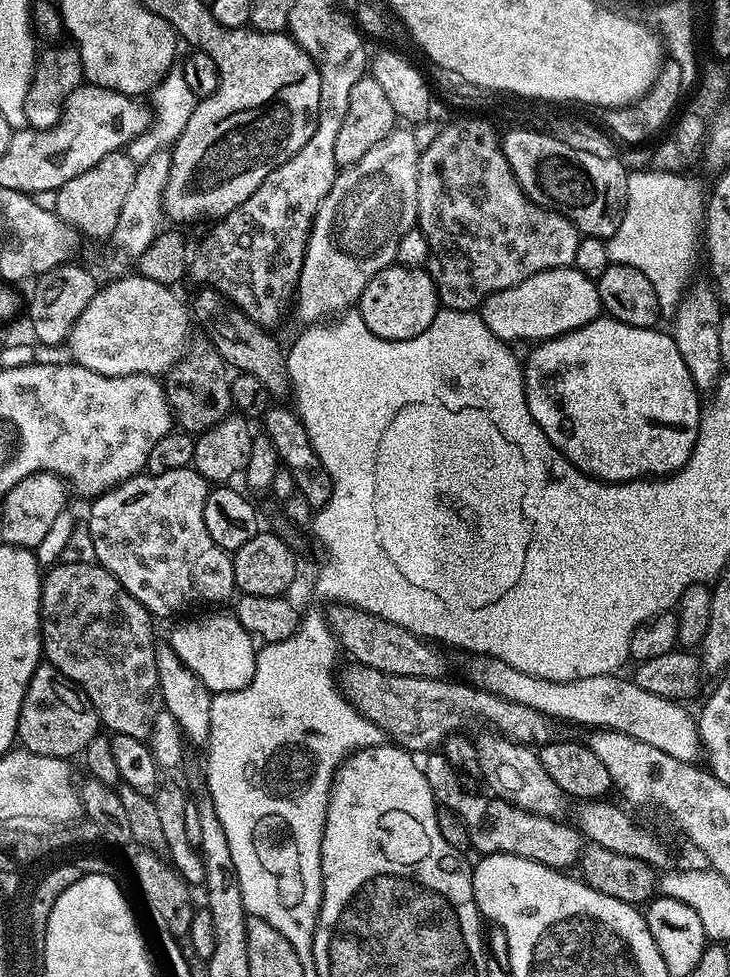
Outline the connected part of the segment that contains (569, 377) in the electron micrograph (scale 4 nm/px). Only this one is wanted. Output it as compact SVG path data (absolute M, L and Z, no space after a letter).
M604 314L573 332L567 332L556 336L552 340L546 340L535 345L536 348L528 356L528 361L523 361L524 389L526 390L526 402L530 406L530 414L534 422L550 438L550 442L563 454L575 468L585 472L587 476L594 476L598 480L610 484L627 484L630 480L643 480L645 478L663 478L672 475L673 472L684 467L684 463L690 458L690 454L696 445L696 439L700 433L700 408L701 393L694 386L694 378L690 378L690 370L686 370L686 362L682 362L682 354L678 350L675 339L656 328L635 328L629 324L623 324Z

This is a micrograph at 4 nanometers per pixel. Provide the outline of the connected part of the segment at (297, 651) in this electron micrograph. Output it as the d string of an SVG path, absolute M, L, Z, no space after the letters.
M305 615L296 632L290 638L286 638L277 644L264 644L256 653L256 669L254 670L254 678L242 690L234 690L233 692L218 692L212 697L212 705L210 706L210 734L206 745L208 752L208 792L210 802L214 806L214 810L218 814L218 822L222 822L222 830L226 830L226 842L230 842L230 855L234 857L234 870L238 870L238 886L242 890L242 902L244 910L248 916L257 916L262 918L262 922L270 922L270 926L274 926L274 930L278 930L278 934L282 934L282 938L286 938L286 942L290 942L290 946L294 946L294 950L301 954L308 954L312 951L312 943L316 934L316 923L320 917L320 903L324 897L324 875L322 874L322 838L324 837L324 827L326 826L326 814L328 813L328 803L332 798L332 784L336 781L336 775L340 771L340 767L352 755L353 752L361 752L364 748L376 748L380 744L385 743L386 733L375 721L368 720L367 717L361 715L359 709L355 707L349 700L348 696L342 691L341 685L338 683L338 676L332 671L336 668L336 648L338 652L338 639L328 625L327 619L323 615L307 616Z

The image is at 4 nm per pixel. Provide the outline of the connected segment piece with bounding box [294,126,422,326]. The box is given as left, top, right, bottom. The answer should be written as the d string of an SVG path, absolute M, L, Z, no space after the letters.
M411 127L393 128L390 134L386 134L386 138L382 138L382 142L370 146L370 150L366 150L358 162L341 167L337 171L334 186L330 186L330 194L322 198L316 216L312 219L302 270L294 289L296 316L301 320L301 325L316 326L349 311L359 301L370 278L397 263L398 244L408 231L417 227L420 218L418 162L422 144L416 141L415 134L408 128Z

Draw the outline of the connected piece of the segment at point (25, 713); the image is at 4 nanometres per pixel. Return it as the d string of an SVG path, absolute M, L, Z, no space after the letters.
M42 662L27 684L16 727L19 745L27 752L61 758L79 757L100 732L100 723L89 698L53 665Z

